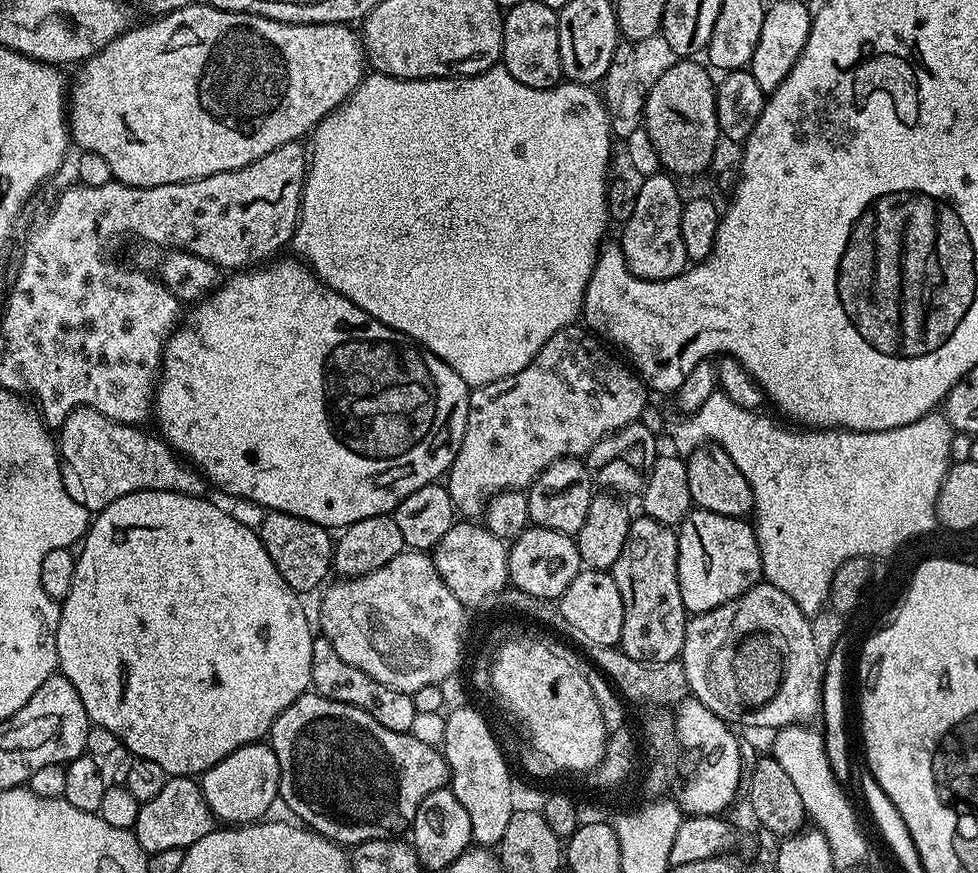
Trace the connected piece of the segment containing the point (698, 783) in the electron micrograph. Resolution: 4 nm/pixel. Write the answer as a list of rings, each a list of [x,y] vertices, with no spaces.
[[[685,698],[675,705],[675,739],[684,748],[693,748],[700,755],[700,765],[696,768],[696,773],[685,782],[680,788],[678,803],[681,813],[690,816],[719,816],[727,813],[727,808],[731,806],[732,799],[736,796],[736,791],[740,788],[740,744],[736,741],[736,736],[731,727],[723,720],[720,720],[702,702]]]

